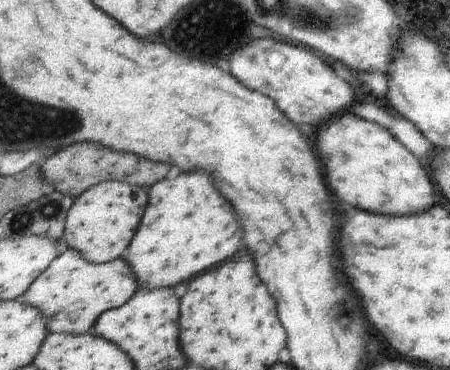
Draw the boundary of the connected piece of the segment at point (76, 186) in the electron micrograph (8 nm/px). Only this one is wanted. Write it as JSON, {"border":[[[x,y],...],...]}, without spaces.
{"border":[[[88,143],[72,144],[56,152],[52,157],[44,159],[39,168],[42,169],[48,183],[52,184],[58,192],[73,198],[79,198],[102,182],[128,182],[135,186],[151,188],[164,181],[172,169],[170,165],[164,165],[164,163],[154,163],[154,161],[148,161],[148,159],[142,159],[130,153],[108,151],[98,145],[88,145]]]}

